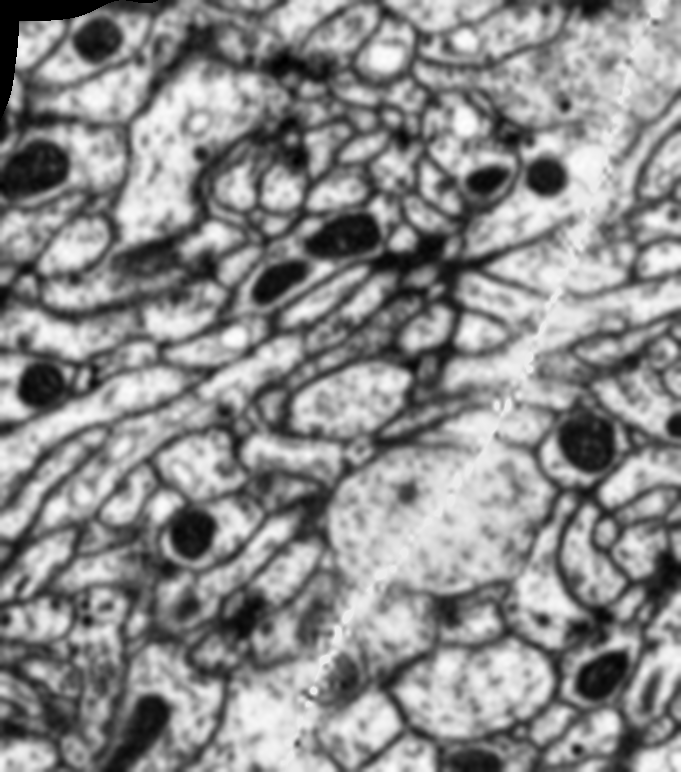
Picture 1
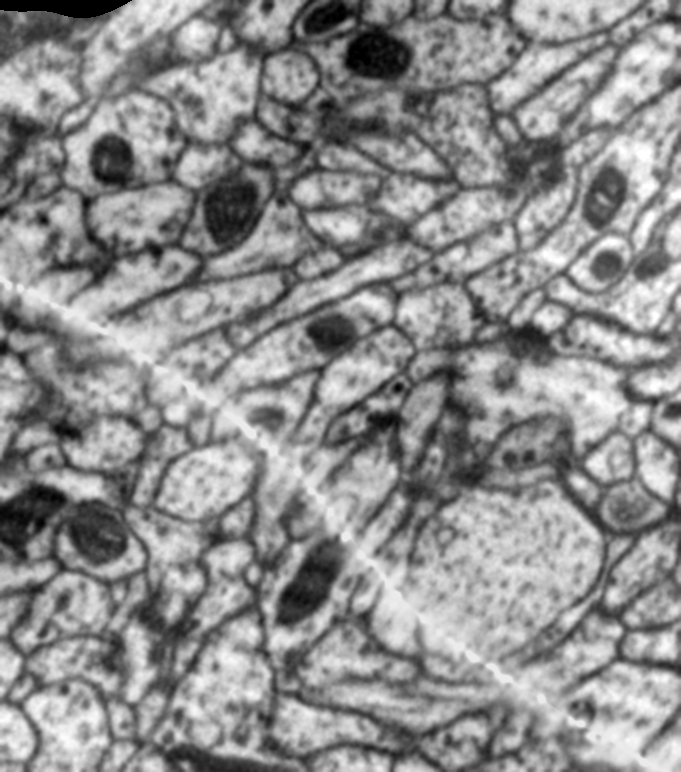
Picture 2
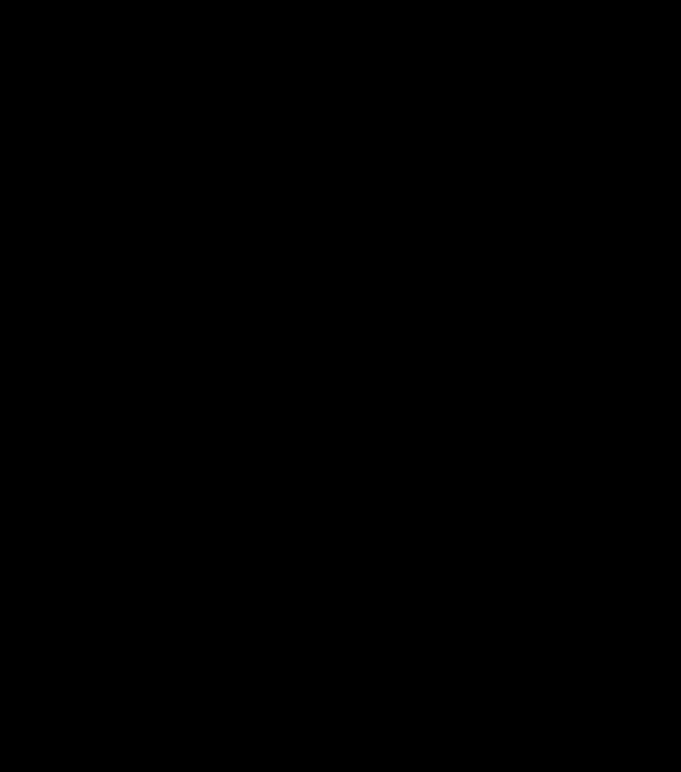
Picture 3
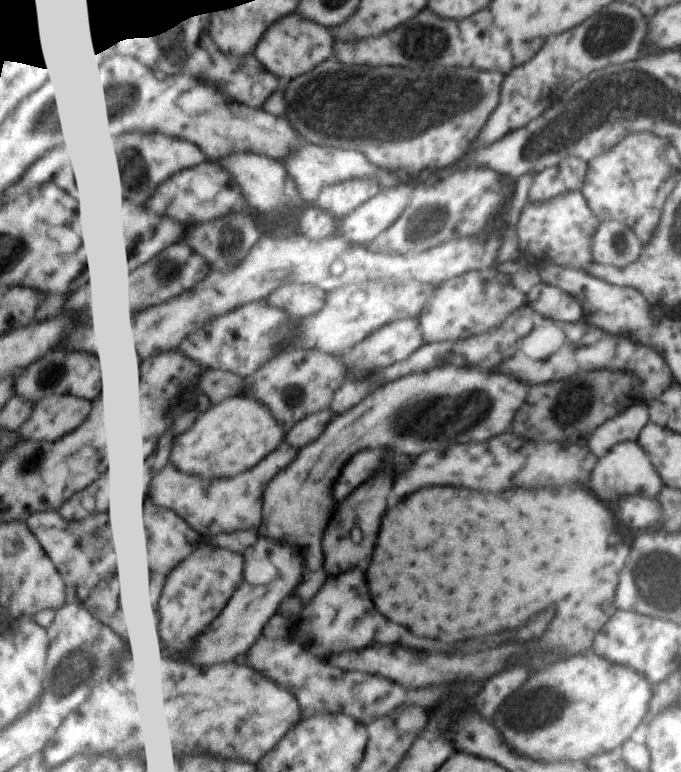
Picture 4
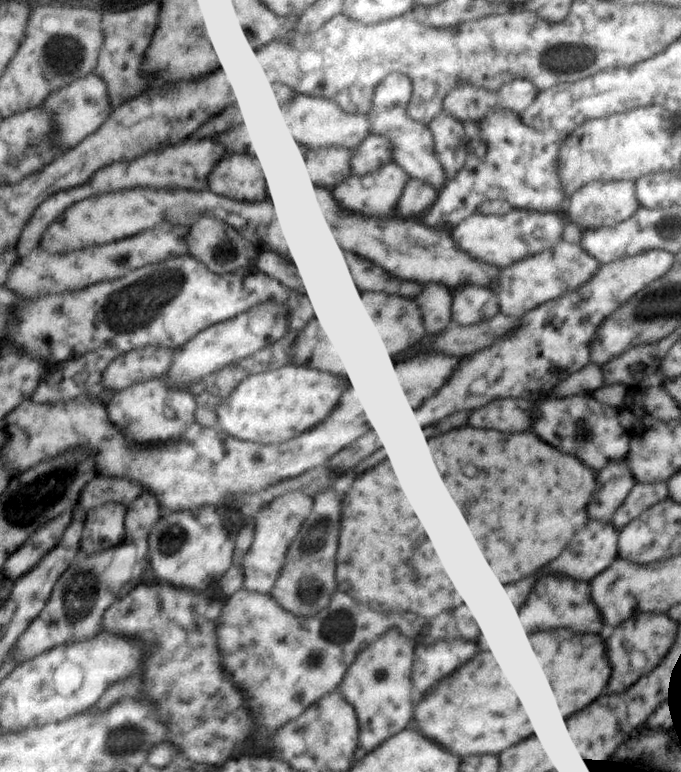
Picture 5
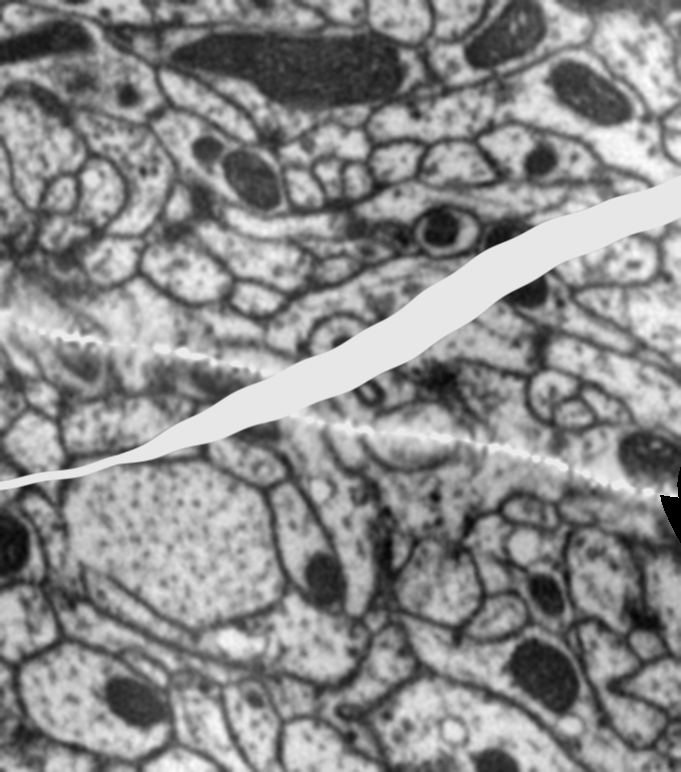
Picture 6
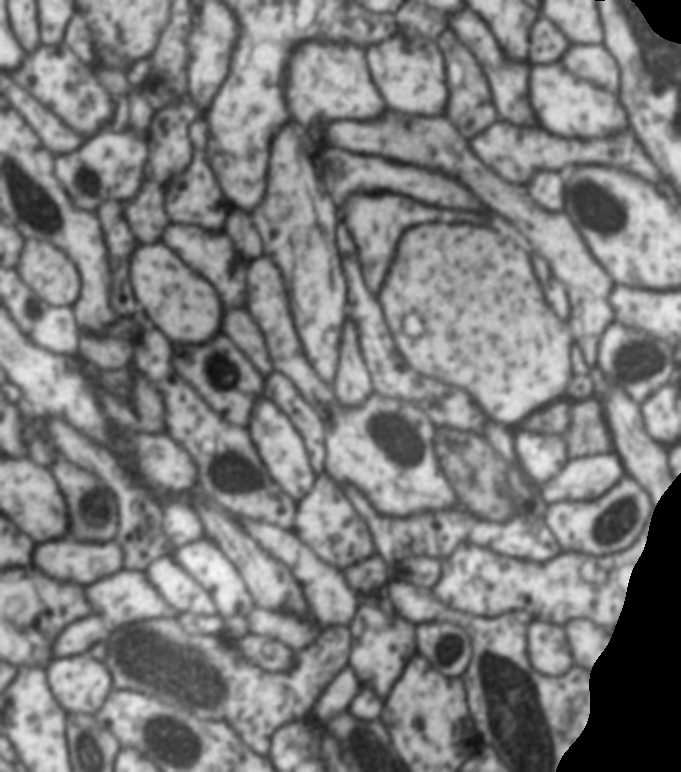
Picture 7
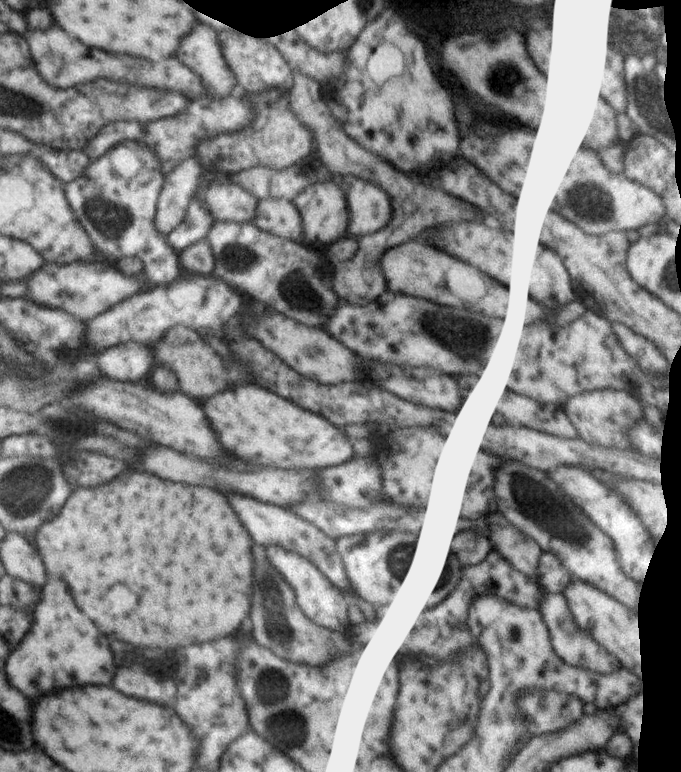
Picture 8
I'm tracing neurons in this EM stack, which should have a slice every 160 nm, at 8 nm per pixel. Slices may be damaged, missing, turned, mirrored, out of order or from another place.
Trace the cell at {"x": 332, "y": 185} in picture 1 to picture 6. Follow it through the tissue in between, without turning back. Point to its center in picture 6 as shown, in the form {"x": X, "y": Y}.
{"x": 392, "y": 163}

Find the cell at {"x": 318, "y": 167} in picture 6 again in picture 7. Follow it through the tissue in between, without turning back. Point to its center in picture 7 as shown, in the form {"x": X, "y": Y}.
{"x": 187, "y": 595}

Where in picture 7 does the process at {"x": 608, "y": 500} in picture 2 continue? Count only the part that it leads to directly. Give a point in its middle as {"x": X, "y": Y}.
{"x": 587, "y": 435}

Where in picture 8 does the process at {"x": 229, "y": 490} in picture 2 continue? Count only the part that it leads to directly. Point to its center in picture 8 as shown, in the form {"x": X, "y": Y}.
{"x": 256, "y": 426}

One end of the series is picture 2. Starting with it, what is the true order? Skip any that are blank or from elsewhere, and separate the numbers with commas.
2, 7, 4, 6, 5, 8, 1

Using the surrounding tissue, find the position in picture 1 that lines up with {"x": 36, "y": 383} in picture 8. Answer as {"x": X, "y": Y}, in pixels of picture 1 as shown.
{"x": 559, "y": 330}

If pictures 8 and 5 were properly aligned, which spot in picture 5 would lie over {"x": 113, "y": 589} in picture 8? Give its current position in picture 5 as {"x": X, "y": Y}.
{"x": 507, "y": 539}

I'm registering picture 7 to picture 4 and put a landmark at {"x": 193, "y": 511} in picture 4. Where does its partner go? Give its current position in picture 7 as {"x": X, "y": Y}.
{"x": 194, "y": 229}

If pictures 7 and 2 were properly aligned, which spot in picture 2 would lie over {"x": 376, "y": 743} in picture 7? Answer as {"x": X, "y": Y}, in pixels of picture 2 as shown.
{"x": 584, "y": 144}

